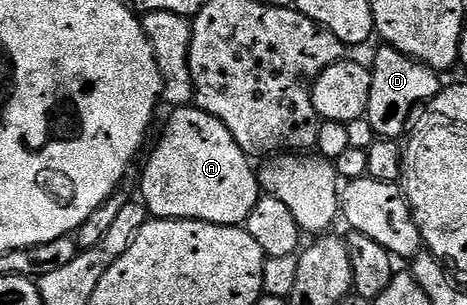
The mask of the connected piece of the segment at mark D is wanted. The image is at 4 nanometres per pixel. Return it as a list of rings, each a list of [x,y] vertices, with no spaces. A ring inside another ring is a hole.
[[[382,45],[379,48],[370,67],[372,89],[368,93],[364,118],[371,123],[375,136],[401,140],[407,134],[408,124],[415,112],[431,99],[436,98],[439,91],[443,90],[444,83],[438,80],[441,79],[439,72],[425,67],[412,56],[405,55],[403,51],[398,51],[389,45]],[[410,114],[412,114],[411,119]],[[406,122],[408,122],[407,127]]]

